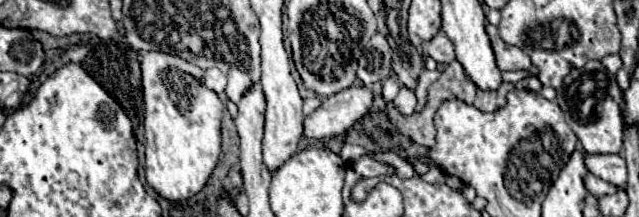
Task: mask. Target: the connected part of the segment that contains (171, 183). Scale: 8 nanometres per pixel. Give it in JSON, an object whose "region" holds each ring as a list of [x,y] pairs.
{"region":[[[147,51],[141,55],[141,71],[143,71],[143,103],[145,103],[145,173],[147,173],[147,183],[165,199],[169,201],[179,201],[179,199],[189,199],[195,193],[203,189],[207,183],[211,171],[217,165],[219,153],[221,153],[221,117],[223,117],[223,103],[219,101],[213,91],[201,83],[203,71],[169,53],[161,51]]]}

